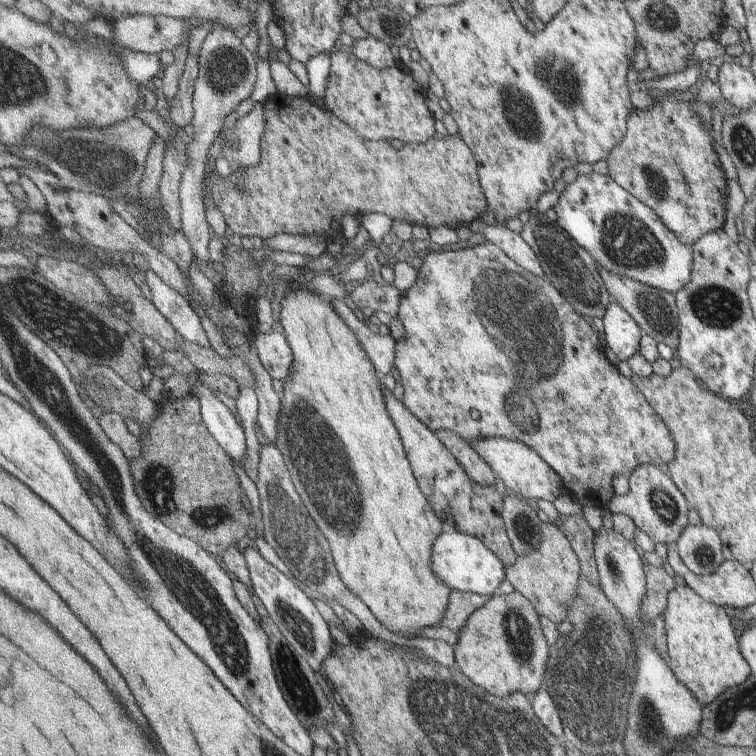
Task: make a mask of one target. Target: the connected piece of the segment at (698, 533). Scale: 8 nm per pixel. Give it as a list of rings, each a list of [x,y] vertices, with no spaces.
[[[686,526],[681,537],[674,544],[681,562],[693,573],[699,576],[713,574],[722,564],[722,542],[719,534],[711,527]]]

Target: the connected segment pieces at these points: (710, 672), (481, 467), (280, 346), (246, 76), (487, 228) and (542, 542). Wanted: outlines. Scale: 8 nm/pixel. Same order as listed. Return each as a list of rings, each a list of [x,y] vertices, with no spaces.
[[[681,584],[671,589],[667,618],[662,623],[666,634],[668,666],[700,706],[709,705],[724,690],[741,685],[752,675],[750,663],[739,656],[741,648],[737,648],[727,614],[714,603],[704,600],[691,587]]]
[[[449,429],[436,430],[434,434],[443,443],[447,450],[454,455],[455,460],[463,467],[474,483],[481,486],[493,484],[493,472],[491,468],[473,451],[471,444],[459,434]]]
[[[275,330],[269,333],[257,333],[253,346],[261,366],[273,380],[281,380],[289,375],[292,352],[283,335]]]
[[[213,26],[203,42],[197,56],[197,76],[191,86],[192,117],[190,120],[194,133],[192,143],[190,138],[185,143],[186,152],[189,156],[189,163],[196,160],[198,163],[205,163],[208,148],[213,139],[220,132],[223,118],[233,112],[241,100],[245,100],[253,90],[255,84],[255,62],[256,59],[235,36],[231,30],[223,27]]]
[[[497,224],[482,225],[479,232],[485,241],[499,247],[517,266],[528,273],[545,279],[539,260],[519,233]]]
[[[541,523],[539,527],[539,546],[537,552],[516,556],[515,562],[507,566],[507,580],[513,590],[531,598],[535,610],[557,624],[567,620],[567,610],[576,596],[578,577],[578,560],[571,548],[568,538],[553,524]]]

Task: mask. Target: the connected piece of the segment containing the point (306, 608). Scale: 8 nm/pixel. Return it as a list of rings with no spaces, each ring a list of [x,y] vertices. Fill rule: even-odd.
[[[247,547],[242,554],[245,558],[250,581],[259,602],[263,604],[269,618],[275,623],[279,632],[291,643],[295,652],[317,671],[322,662],[332,654],[332,640],[329,626],[311,603],[309,592],[295,585],[290,578],[277,571],[269,562],[259,555],[257,548]]]

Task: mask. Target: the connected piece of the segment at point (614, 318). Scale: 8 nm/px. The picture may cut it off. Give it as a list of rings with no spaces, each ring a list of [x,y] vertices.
[[[610,301],[602,316],[609,350],[617,360],[627,362],[638,352],[642,332],[635,321],[615,302]]]

